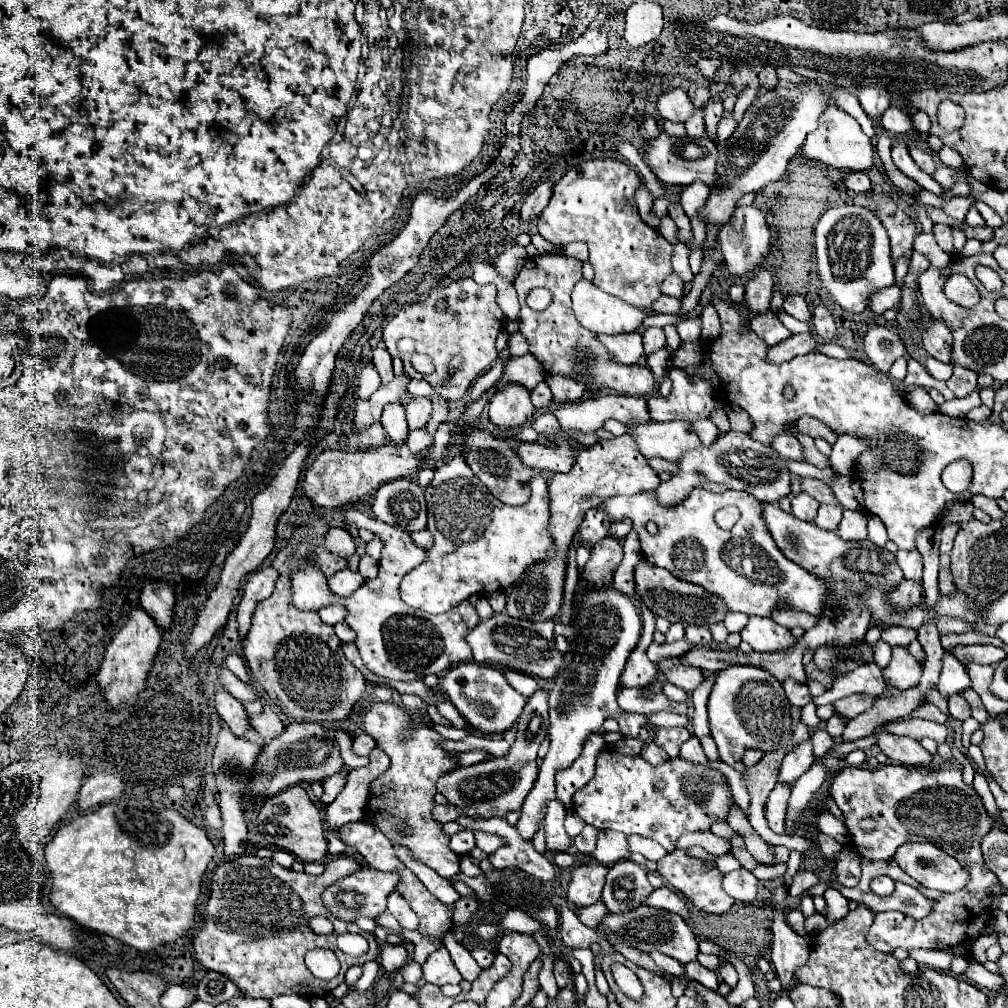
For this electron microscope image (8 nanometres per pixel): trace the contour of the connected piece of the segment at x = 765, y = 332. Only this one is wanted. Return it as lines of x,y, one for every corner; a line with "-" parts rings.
771,312
753,314
749,318
749,324
769,346
775,346
775,344
779,344
791,336
791,332

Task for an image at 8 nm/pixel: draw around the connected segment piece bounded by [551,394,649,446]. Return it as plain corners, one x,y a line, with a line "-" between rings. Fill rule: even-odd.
599,394
599,398
581,398
581,400
575,400
571,404
557,404
555,408
551,408
553,416
559,420
561,428
563,430
581,430
583,436
581,438
573,438
577,440
579,444
583,446
591,446
597,442
597,436
595,436
595,430
599,430
603,426
605,420
609,418
615,418
619,422
631,422
631,420
649,420
649,414
647,414
647,404
643,398
639,396
619,396
619,394

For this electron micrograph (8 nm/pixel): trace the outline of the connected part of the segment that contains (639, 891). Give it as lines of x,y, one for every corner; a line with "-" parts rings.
621,860
607,872
603,902
609,912
627,912
637,908
651,892
647,872
631,860

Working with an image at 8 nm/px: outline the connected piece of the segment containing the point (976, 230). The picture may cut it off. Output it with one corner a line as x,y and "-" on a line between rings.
963,222
961,226
967,238
975,238
981,242
987,242
994,238
993,229
987,225
972,227

